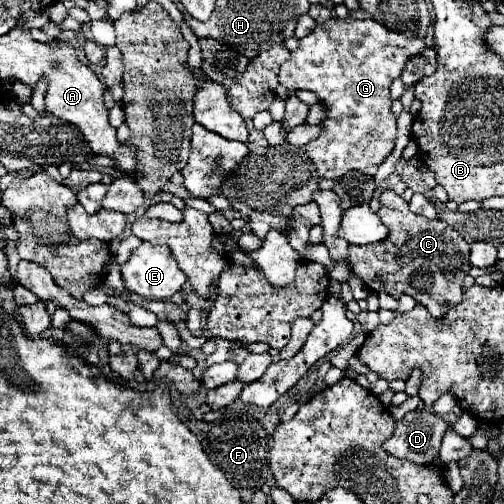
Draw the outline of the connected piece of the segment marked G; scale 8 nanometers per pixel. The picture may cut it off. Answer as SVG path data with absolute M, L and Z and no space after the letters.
M331 18L323 24L317 24L311 34L299 40L297 50L293 50L289 60L281 64L279 84L283 84L291 92L313 90L319 96L319 102L329 110L327 112L329 122L325 124L323 134L305 146L321 178L341 178L349 170L359 170L367 176L375 176L379 164L391 154L397 136L395 116L391 114L389 86L393 78L401 76L405 62L411 56L423 52L423 48L425 42L421 38L407 38L405 34L383 28L375 20L355 20L355 18L345 20Z

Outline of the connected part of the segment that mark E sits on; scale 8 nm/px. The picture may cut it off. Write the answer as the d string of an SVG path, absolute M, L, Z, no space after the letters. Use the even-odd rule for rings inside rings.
M147 242L131 254L121 274L131 292L151 300L171 298L185 284L185 274L177 266L177 260L173 260L171 248L151 246Z

